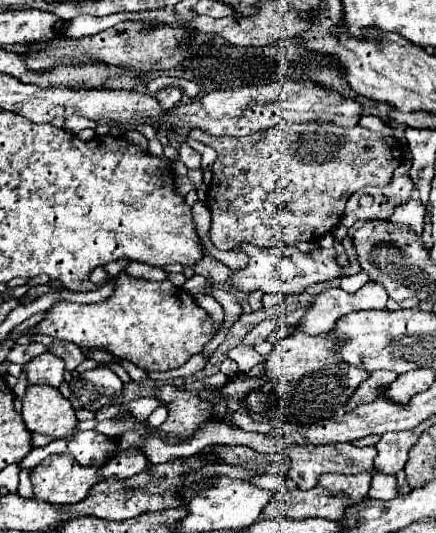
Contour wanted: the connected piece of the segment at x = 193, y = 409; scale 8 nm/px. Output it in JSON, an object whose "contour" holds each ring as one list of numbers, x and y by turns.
{"contour":[[162,386,156,390,156,396,166,402,170,410,166,422,158,428,170,438,170,442,188,438,204,420,216,416,210,412,214,402,200,400,196,392,178,390,174,386]]}

